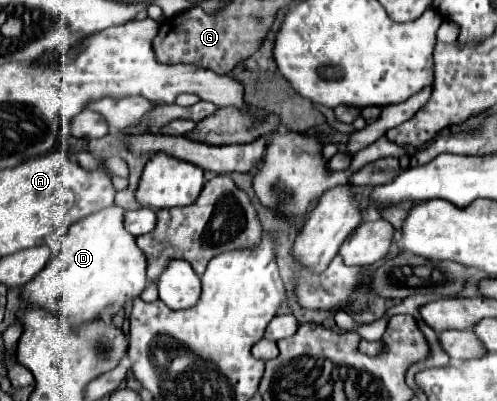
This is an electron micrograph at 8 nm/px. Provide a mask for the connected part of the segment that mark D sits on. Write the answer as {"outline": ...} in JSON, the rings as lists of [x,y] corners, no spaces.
{"outline":[[[110,205],[78,223],[74,223],[66,237],[56,241],[52,245],[54,255],[50,257],[48,265],[24,287],[24,297],[28,305],[40,305],[42,309],[50,313],[66,313],[66,325],[82,325],[94,317],[98,317],[102,311],[108,315],[118,313],[124,309],[124,303],[138,297],[146,287],[146,257],[142,257],[142,251],[136,245],[136,237],[124,229],[124,209],[118,205]]]}

